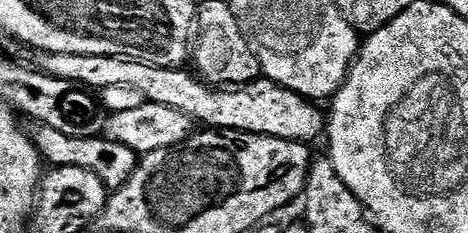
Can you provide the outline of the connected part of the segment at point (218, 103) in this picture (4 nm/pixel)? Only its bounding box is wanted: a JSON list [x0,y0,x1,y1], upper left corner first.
[43,53,326,145]

